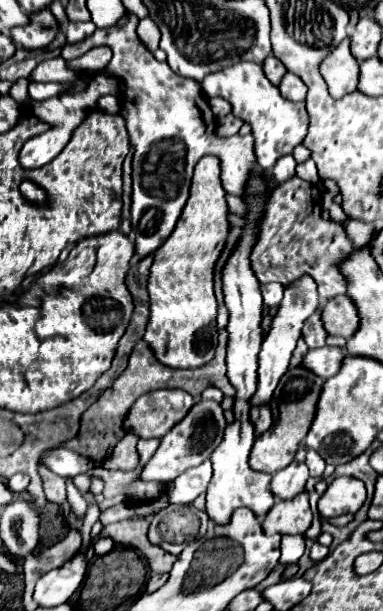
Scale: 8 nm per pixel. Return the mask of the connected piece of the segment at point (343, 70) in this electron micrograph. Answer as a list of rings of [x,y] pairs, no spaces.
[[[344,39],[320,65],[332,97],[342,97],[358,87],[360,61],[350,51],[350,39]]]

